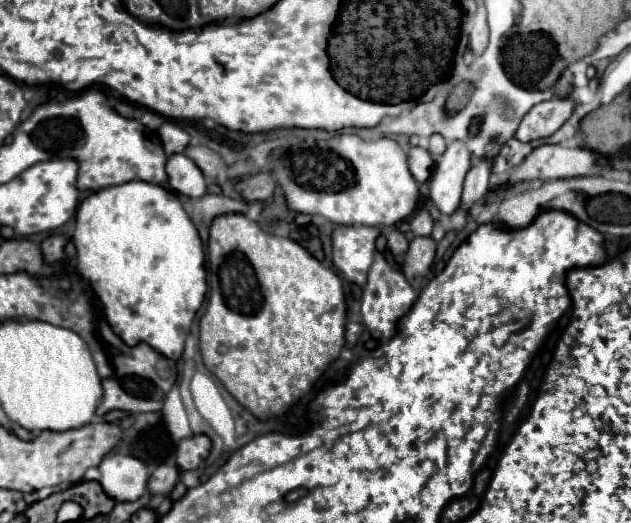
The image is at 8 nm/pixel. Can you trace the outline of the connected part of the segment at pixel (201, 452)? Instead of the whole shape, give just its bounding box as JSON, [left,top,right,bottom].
[176,435,210,469]

